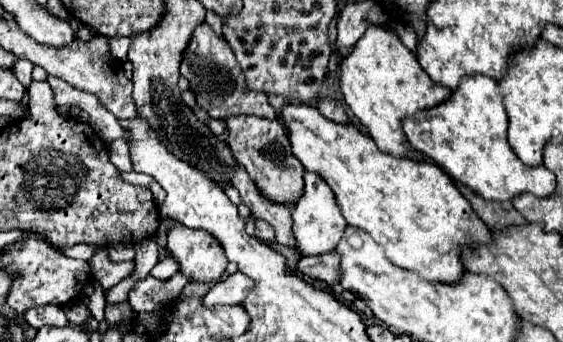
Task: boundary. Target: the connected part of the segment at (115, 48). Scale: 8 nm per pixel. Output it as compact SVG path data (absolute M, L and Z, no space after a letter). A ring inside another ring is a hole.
M109 38L109 46L111 46L111 54L117 56L119 60L127 60L127 50L129 50L131 40L129 38Z

